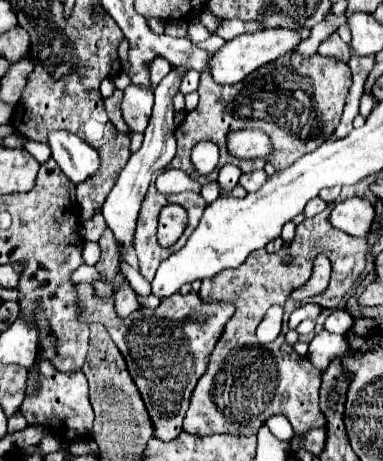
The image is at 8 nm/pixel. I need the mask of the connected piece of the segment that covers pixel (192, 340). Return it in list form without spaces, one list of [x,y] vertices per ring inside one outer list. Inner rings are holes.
[[[79,283],[79,301],[85,305],[83,319],[99,321],[105,325],[113,343],[121,351],[129,375],[137,383],[141,391],[141,399],[145,399],[145,407],[149,407],[149,417],[153,419],[155,437],[161,441],[173,441],[181,433],[183,417],[189,407],[191,391],[195,389],[199,377],[205,373],[209,355],[221,337],[225,323],[233,317],[233,303],[205,303],[195,291],[187,295],[171,295],[161,299],[157,309],[141,307],[137,313],[129,315],[129,319],[121,319],[113,307],[113,295],[101,299],[93,293],[91,283]]]

